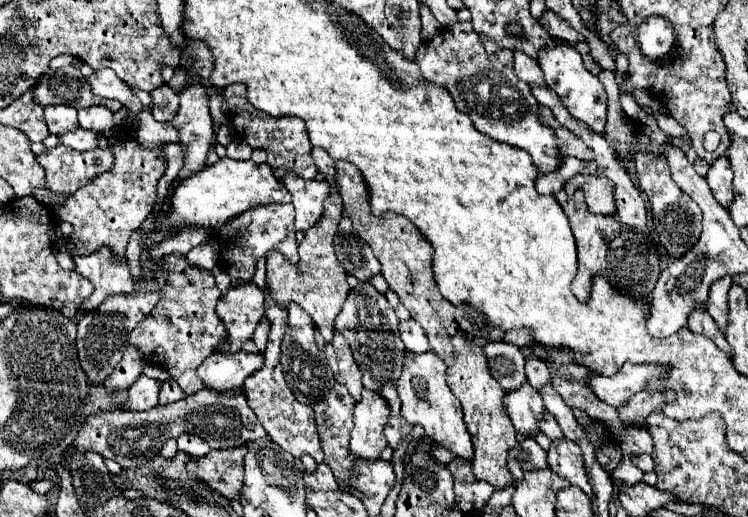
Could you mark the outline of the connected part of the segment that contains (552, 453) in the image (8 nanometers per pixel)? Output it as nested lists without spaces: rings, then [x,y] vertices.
[[[568,438],[554,440],[550,450],[548,450],[548,464],[550,468],[566,478],[572,486],[582,488],[588,496],[592,496],[592,488],[588,484],[588,476],[584,472],[584,460],[582,460],[582,450],[578,444],[574,444]]]

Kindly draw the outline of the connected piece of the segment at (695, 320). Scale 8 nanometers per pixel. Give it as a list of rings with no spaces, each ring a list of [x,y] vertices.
[[[696,306],[696,310],[692,310],[692,314],[688,316],[688,328],[692,332],[708,336],[722,352],[726,352],[726,354],[732,352],[732,348],[728,346],[722,330],[716,326],[716,322],[712,322],[712,316],[706,312],[704,306]]]

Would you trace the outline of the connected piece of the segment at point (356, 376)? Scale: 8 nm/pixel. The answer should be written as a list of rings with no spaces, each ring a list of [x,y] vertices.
[[[334,332],[334,338],[332,342],[326,342],[324,346],[325,356],[327,363],[334,372],[334,378],[336,382],[344,384],[350,394],[360,400],[360,392],[362,392],[362,374],[360,374],[360,368],[356,366],[356,360],[352,358],[352,350],[348,346],[348,340]]]

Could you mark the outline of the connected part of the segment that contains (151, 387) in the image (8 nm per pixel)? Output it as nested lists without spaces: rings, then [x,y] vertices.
[[[142,374],[128,390],[128,402],[124,410],[150,410],[152,406],[158,404],[158,394],[160,382]]]

